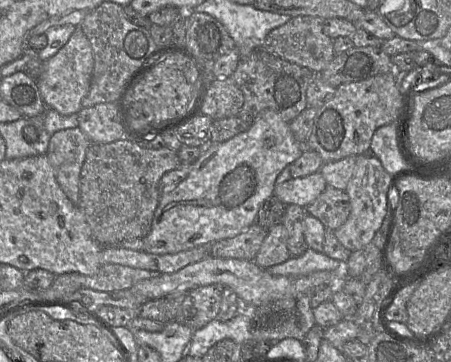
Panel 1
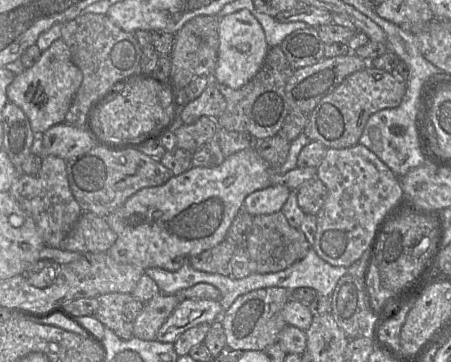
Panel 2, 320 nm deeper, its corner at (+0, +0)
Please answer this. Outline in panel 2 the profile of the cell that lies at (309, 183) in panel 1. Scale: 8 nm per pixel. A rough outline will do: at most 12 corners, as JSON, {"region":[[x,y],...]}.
{"region":[[270,185],[249,194],[243,210],[252,216],[281,211],[290,189]]}

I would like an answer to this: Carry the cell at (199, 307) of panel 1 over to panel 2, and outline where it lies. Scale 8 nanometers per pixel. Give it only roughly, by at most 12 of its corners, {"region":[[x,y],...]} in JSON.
{"region":[[160,293],[144,304],[133,336],[156,335],[181,297]]}

